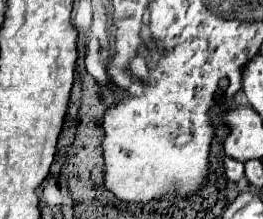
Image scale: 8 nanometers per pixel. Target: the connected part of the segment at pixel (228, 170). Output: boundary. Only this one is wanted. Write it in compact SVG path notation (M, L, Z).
M225 156L223 164L225 164L225 174L227 174L227 178L229 178L229 180L237 182L239 178L243 178L243 162L239 162L239 160L235 160L235 158L227 158L227 156Z

